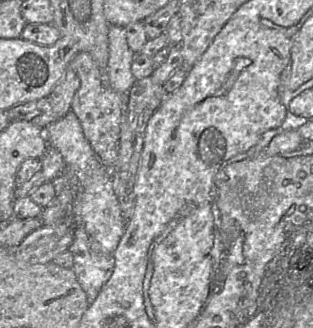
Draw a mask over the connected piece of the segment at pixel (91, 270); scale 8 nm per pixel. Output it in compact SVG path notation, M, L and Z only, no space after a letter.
M70 110L64 117L55 120L44 129L44 134L48 146L57 149L64 160L63 172L52 181L55 188L55 197L58 197L65 186L72 186L73 188L72 219L74 238L68 250L73 255L74 262L72 270L75 272L81 287L87 294L90 305L112 275L115 265L115 251L125 231L127 221L122 215L119 201L113 189L111 171L94 153L75 113Z

